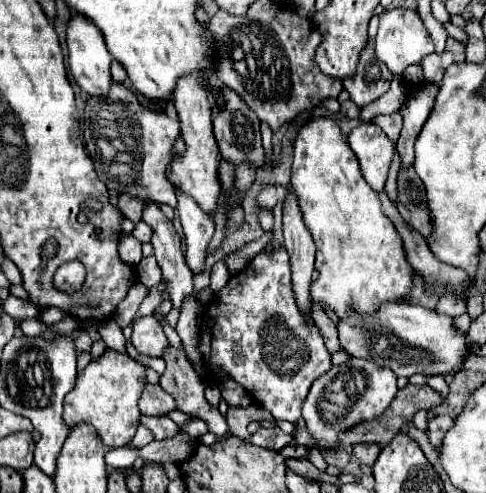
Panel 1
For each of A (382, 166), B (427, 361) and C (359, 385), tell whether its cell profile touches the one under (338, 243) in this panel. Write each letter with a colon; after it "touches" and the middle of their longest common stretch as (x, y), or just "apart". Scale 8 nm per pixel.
A: touches (359, 166)
B: touches (373, 311)
C: apart

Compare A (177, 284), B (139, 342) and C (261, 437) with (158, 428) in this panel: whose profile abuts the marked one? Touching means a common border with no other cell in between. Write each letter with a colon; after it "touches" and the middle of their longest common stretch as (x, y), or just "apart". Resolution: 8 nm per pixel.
A: apart
B: apart
C: apart

